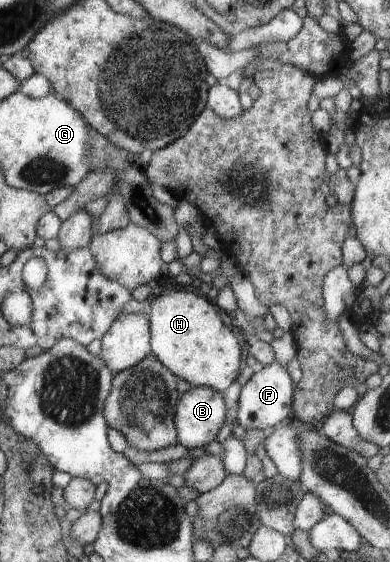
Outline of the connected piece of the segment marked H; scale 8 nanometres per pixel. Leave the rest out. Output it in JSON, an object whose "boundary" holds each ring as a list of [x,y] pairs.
{"boundary":[[[175,289],[169,291],[167,295],[155,292],[150,297],[148,303],[150,315],[150,349],[151,354],[159,359],[166,369],[171,373],[177,374],[179,380],[185,380],[191,386],[202,386],[219,392],[224,392],[237,377],[241,371],[241,345],[235,337],[235,333],[231,329],[227,329],[221,323],[219,311],[213,303],[209,303],[209,299],[203,299],[204,292],[198,295],[191,291],[183,291],[183,289]]]}

